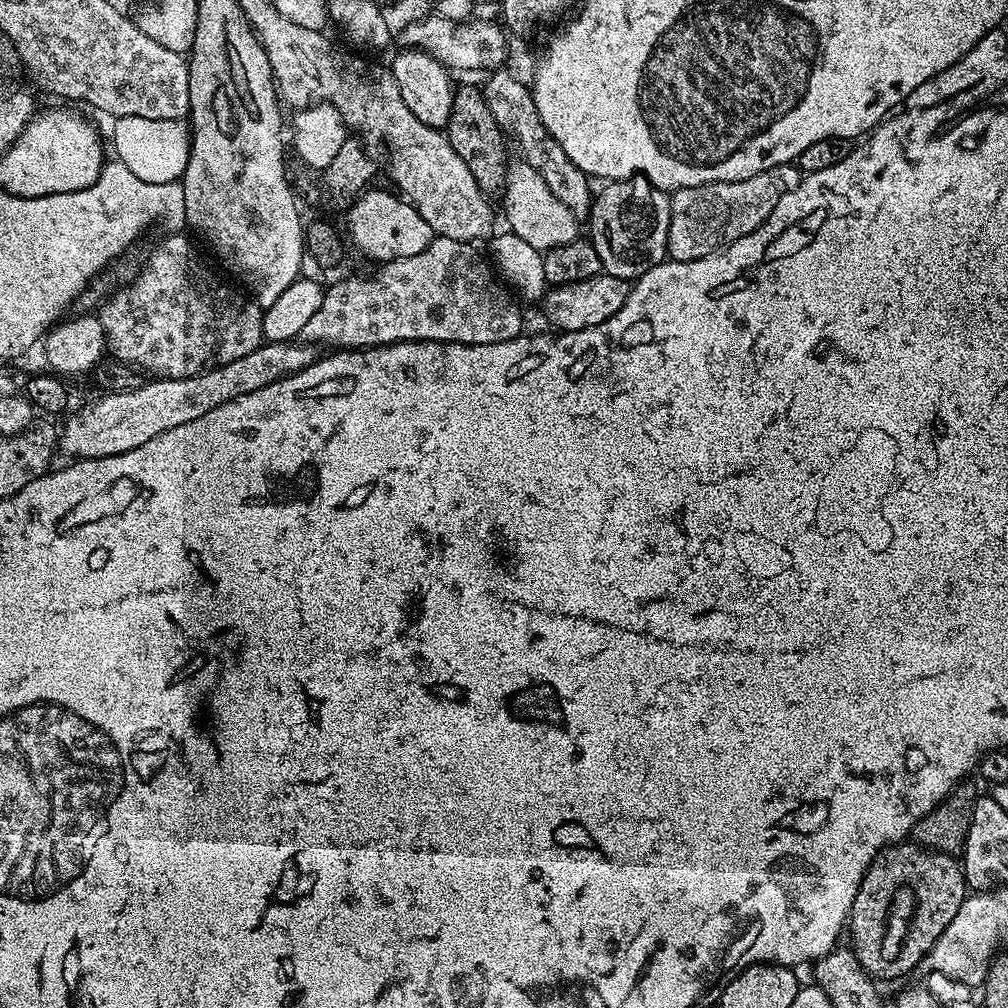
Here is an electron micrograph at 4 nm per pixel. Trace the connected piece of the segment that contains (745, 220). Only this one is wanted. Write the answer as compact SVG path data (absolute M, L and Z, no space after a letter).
M790 163L779 164L776 168L754 174L754 178L738 182L714 182L679 188L671 193L668 256L673 260L697 260L709 256L725 243L724 231L727 228L729 241L758 230L758 226L770 218L774 206L778 206L778 198L782 198L782 194L790 194L790 190L800 185L801 179L800 169L795 163Z

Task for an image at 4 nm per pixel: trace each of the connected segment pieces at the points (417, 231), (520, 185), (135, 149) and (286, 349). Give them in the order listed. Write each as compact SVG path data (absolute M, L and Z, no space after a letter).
M369 189L361 193L352 203L353 206L348 216L348 228L352 240L370 256L375 262L387 262L398 258L410 258L414 254L422 254L426 246L434 238L432 227L415 207L403 197Z
M516 158L508 165L508 177L502 193L504 199L504 216L508 219L507 227L522 242L530 242L542 254L554 246L566 246L566 242L577 239L578 221L554 194L550 194L550 186L542 178L542 174L534 166L530 166L522 158Z
M138 116L120 117L113 121L112 142L117 161L124 164L142 182L154 185L179 181L191 156L191 129L183 120L151 120Z
M264 342L246 354L246 358L238 358L226 366L212 368L197 376L173 380L152 378L140 389L105 391L98 395L100 397L93 404L86 405L77 416L69 418L58 440L59 451L76 460L97 460L129 452L142 446L142 442L150 442L150 438L166 434L166 430L174 430L174 426L186 426L186 422L194 422L194 418L210 414L210 410L242 394L262 390L262 386L270 386L282 378L306 370L318 360L316 352L318 348L315 344Z

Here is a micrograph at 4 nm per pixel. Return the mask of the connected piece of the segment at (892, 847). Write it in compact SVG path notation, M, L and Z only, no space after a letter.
M915 842L889 844L872 860L872 865L866 870L858 894L854 898L850 917L850 932L852 928L850 944L860 965L869 976L880 982L896 980L899 976L914 970L916 972L921 967L924 956L931 951L940 935L958 914L965 895L964 869L955 855L934 852Z

